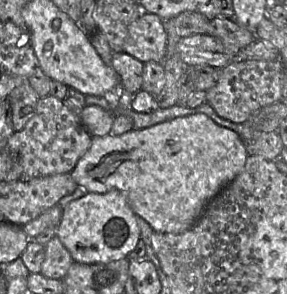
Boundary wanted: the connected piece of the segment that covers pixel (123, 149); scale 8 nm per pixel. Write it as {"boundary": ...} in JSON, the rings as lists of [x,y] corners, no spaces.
{"boundary":[[[192,114],[165,121],[122,135],[93,137],[87,152],[70,172],[78,187],[88,192],[119,190],[125,194],[132,211],[158,233],[182,233],[192,227],[207,204],[242,171],[248,157],[237,132],[217,125],[205,114]]]}

